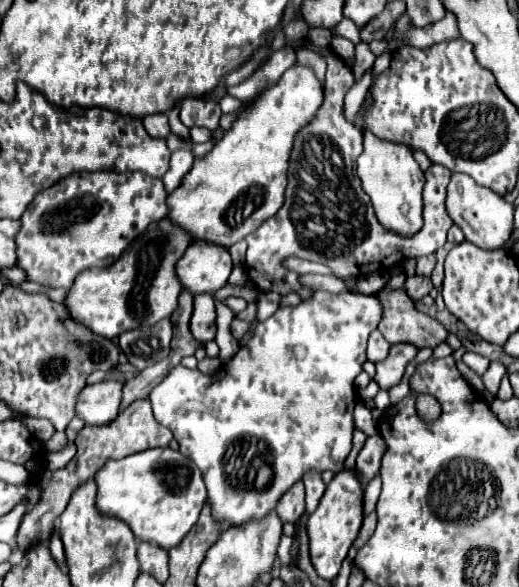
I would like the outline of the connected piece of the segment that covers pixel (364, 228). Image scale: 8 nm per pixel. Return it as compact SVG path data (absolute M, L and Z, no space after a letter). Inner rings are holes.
M305 38L303 48L307 50L317 50L325 62L327 62L327 78L325 78L325 100L317 112L317 116L295 136L293 142L293 152L289 158L289 172L287 172L287 190L285 190L285 204L281 206L281 210L277 212L277 216L271 216L269 220L265 220L255 232L251 232L245 240L247 240L247 260L245 260L245 270L249 280L255 284L255 288L263 290L263 292L279 292L279 294L289 294L289 292L299 292L303 300L307 300L313 290L311 288L303 288L299 284L299 274L289 272L287 268L281 266L281 262L287 256L297 256L297 258L305 258L311 262L321 262L327 264L337 278L359 278L365 274L373 274L373 272L389 272L391 268L395 268L401 260L407 260L411 256L427 256L433 254L435 250L439 250L445 240L447 240L447 232L453 226L453 220L445 208L445 192L449 186L449 176L451 172L447 168L441 168L441 164L431 164L429 170L425 172L425 188L423 188L423 228L419 234L411 236L411 238L403 238L397 236L389 230L385 230L383 226L377 224L373 206L369 196L363 192L361 182L355 178L355 160L359 158L361 150L363 150L363 134L361 130L357 130L353 124L349 124L343 116L343 98L347 94L347 90L353 86L355 78L351 68L345 64L345 60L341 60L329 46L315 46L313 42L309 42Z

